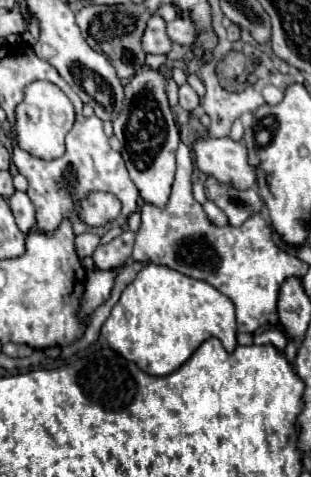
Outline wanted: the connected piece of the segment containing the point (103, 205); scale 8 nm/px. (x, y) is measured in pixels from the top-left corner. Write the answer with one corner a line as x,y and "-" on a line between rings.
92,192
86,200
82,200
80,216
92,227
106,226
120,214
120,202
116,196
106,192

